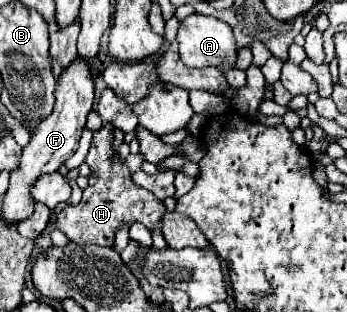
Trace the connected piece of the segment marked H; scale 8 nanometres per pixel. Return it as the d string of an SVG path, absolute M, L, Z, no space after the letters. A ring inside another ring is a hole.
M107 123L93 133L85 163L93 173L89 177L89 187L83 191L83 199L77 205L65 207L55 217L57 229L61 229L73 243L113 247L117 231L121 227L131 227L133 223L143 223L149 231L161 229L163 213L167 213L165 203L131 179L131 171L125 165L125 159L113 151L113 127L107 127Z

